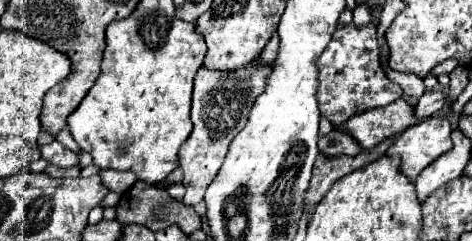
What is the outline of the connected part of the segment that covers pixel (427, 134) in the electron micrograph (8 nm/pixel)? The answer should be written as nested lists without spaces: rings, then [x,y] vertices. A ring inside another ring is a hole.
[[[427,118],[421,124],[407,128],[395,138],[393,146],[387,150],[389,156],[401,156],[401,172],[415,182],[419,172],[437,160],[441,154],[453,148],[451,126],[445,118]]]

